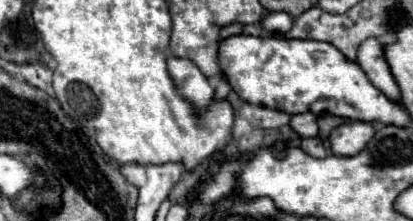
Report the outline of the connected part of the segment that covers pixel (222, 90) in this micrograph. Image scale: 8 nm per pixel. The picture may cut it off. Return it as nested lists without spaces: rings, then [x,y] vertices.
[[[219,73],[219,85],[215,87],[215,101],[225,101],[227,95],[229,95],[229,91],[231,91],[231,85],[227,83],[225,75]]]

